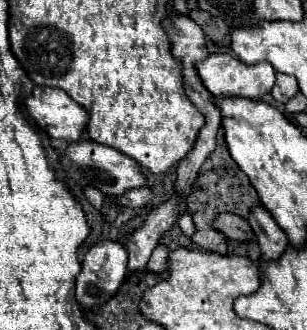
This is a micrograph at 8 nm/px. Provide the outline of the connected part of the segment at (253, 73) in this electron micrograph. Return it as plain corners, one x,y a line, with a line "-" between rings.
227,53
209,55
205,61
197,63
197,71
211,95
259,99
275,85
275,69
271,63
245,65

